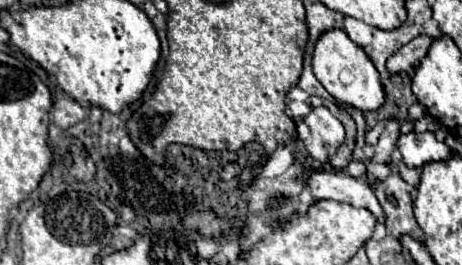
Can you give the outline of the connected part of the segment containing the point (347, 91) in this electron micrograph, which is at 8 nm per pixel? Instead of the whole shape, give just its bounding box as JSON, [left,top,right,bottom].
[312,30,386,112]

